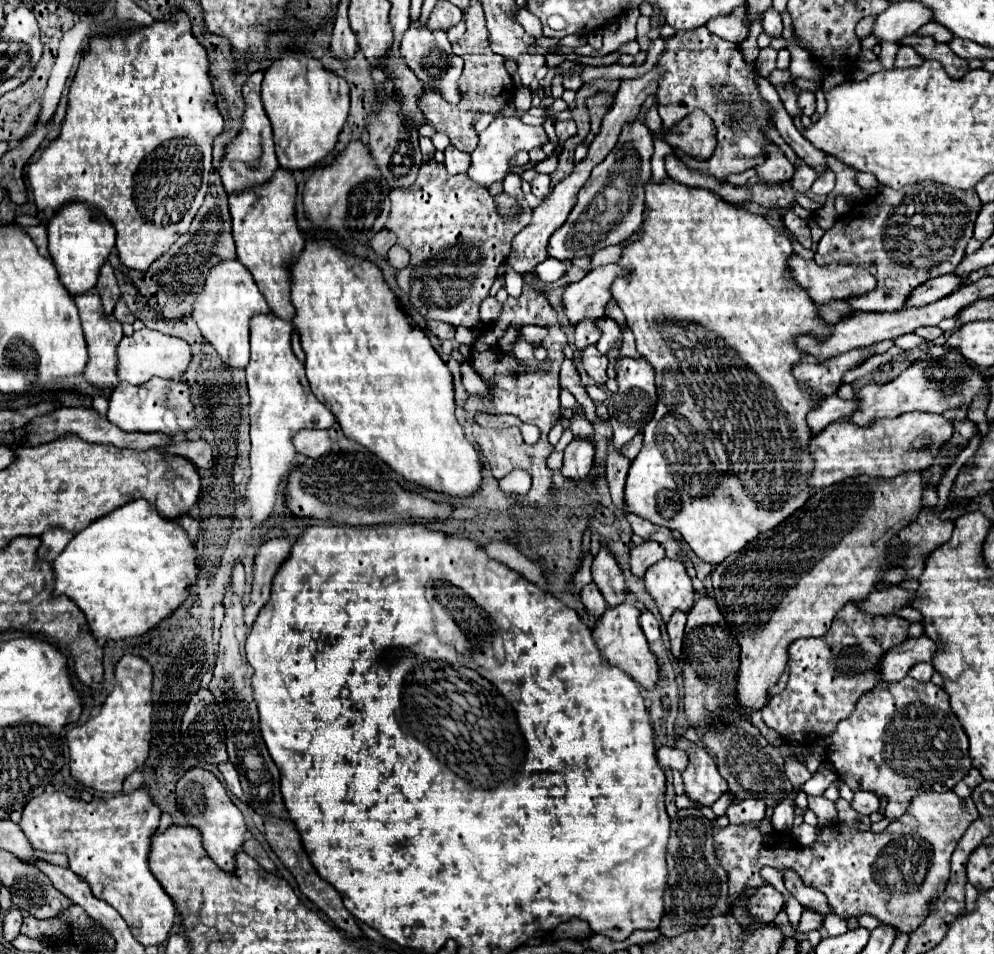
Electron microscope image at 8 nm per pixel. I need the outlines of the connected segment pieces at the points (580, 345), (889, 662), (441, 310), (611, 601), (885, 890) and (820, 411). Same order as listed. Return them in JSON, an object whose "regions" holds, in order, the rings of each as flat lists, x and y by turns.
{"regions":[[[584,320,584,324,578,324,574,332,574,346,578,350,578,358,582,358,584,348,590,344,596,344,598,338,600,338,600,330,596,328,596,322]],[[928,636,908,638,904,644,890,648,880,660,880,678,884,682,902,680,914,664,930,662,936,652,936,644]],[[436,160,422,162,418,178,408,188,394,188,390,192,392,200,392,212,388,218,386,228,396,232,398,244,410,252,410,264,398,272,398,286,402,292,410,296,410,302,416,306,416,310,426,320,442,320,450,322,452,326,464,326,478,332,484,330,484,324,480,320,480,304,486,300,494,280,496,270,504,262,504,256,510,252,512,238,530,224,532,208,524,201,525,195,521,190,522,179,519,175,508,174,503,180,504,193,514,196,520,204,520,212,514,222,504,222,502,216,496,212,494,198,488,194,488,188,476,184,466,174,450,176,444,168,444,164,438,164]],[[600,548,598,556,594,558,592,576,594,576,594,582,600,588,602,596,606,598,606,604,610,608,624,602,624,598,626,598,624,576,622,576,622,570,620,570,618,562,608,552,608,548]],[[950,790,950,792,942,792,942,794,938,794,938,792,922,792,920,796,916,796,916,800,912,800,908,812,906,812,902,818,898,818,896,822,892,822,884,832,862,832,862,830,852,830,852,828,848,828,848,826,844,826,844,824,830,824,830,826,818,828,818,836,816,836,814,844,810,844,810,846,796,846,794,838,788,838,788,836,786,836,786,838,776,838,772,844,766,842,766,834,764,834,756,824,750,824,750,826,728,824,728,826,724,826,724,828,714,828,714,854,716,854,716,858,720,860,720,866,722,866,722,868,726,870,726,874,728,874,728,900,730,900,730,908,736,908,736,900,742,898,748,888,760,888,760,886,768,884,768,882,760,876,760,870,762,870,764,866,772,866,772,868,776,868,780,874,784,872,784,868,788,868,788,870,794,870,794,872,798,874,798,878,800,878,806,886,812,886,812,888,820,890,822,894,826,894,828,906,830,906,840,918,848,920,848,918,854,918,854,916,870,914,870,916,876,916,880,922,892,924,896,930,910,934,910,932,914,932,914,930,924,922,924,918,928,916,930,900,936,898,936,896,940,896,940,894,946,890,946,884,948,884,948,878,950,878,950,856,952,856,952,852,954,852,958,840,964,836,966,828,968,828,976,818,978,818,978,810,976,810,972,798,960,798,960,796,956,796,952,790]],[[836,394,820,400,820,404,816,404,816,408,812,408,812,412,806,416,812,436,822,432,832,422,848,420,856,408,858,408,858,400,842,400]]]}

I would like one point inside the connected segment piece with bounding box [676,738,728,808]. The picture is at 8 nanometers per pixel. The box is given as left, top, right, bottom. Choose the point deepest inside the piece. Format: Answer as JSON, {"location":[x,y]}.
{"location":[703,785]}

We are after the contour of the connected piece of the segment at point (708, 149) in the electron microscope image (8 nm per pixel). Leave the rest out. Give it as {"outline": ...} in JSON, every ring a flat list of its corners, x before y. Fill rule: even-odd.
{"outline":[[700,110,686,116,676,128,672,128,672,132,662,134,662,138,696,160,708,160,716,148,716,128]]}

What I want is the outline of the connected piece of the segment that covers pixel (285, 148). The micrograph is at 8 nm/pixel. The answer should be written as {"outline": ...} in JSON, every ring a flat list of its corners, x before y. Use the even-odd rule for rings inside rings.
{"outline":[[284,52,264,72,262,104,274,128,278,162,282,168,294,172,314,166,334,150,348,118,350,96,346,80,324,68,318,58,302,52]]}

